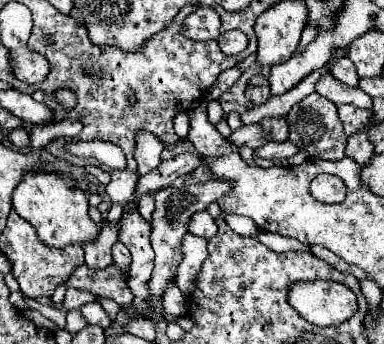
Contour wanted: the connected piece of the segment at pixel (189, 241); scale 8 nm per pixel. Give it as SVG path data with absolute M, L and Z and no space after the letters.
M184 234L182 238L182 262L176 270L176 286L182 290L184 296L192 294L192 276L196 276L196 272L202 266L202 260L208 256L206 252L206 238L194 236L194 234Z

